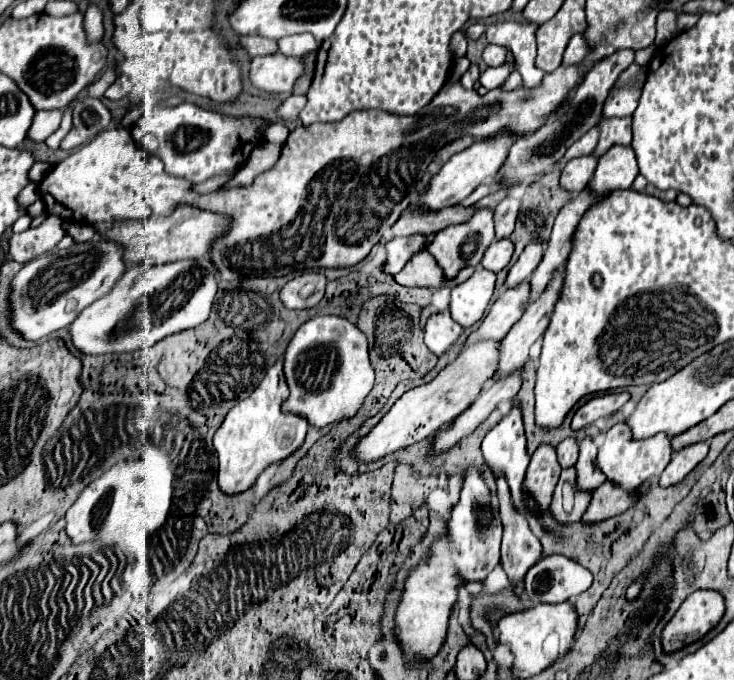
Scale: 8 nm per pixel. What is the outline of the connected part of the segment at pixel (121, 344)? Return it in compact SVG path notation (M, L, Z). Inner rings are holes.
M199 258L199 260L177 260L167 262L159 266L147 266L145 264L133 264L133 268L127 268L127 272L121 276L121 280L113 286L113 290L87 306L77 320L69 326L73 344L85 352L85 354L109 354L109 352L133 352L143 346L153 346L161 338L181 332L185 328L199 326L209 318L213 298L217 294L219 284L219 270L211 262L211 258Z

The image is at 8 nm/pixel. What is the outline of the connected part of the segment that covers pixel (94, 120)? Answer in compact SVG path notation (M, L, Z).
M87 98L87 100L79 102L73 110L73 128L63 138L61 148L73 150L73 148L85 144L97 132L103 132L109 126L109 122L111 122L111 112L101 100Z

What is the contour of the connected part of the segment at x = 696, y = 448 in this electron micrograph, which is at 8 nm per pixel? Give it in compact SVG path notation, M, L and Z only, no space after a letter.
M695 442L689 444L681 450L675 452L675 456L671 458L671 464L663 470L659 484L661 486L671 486L677 484L679 480L683 480L683 476L687 476L687 472L691 472L691 468L695 468L709 452L709 442Z

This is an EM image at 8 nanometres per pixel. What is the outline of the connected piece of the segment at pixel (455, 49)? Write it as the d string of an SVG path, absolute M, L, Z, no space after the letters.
M455 32L453 38L451 38L453 56L465 56L465 50L467 50L467 40L465 40L463 32Z

